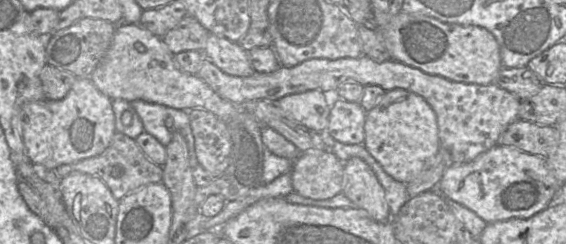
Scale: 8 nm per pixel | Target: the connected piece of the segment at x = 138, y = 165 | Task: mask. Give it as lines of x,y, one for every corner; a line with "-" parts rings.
117,131
114,133
109,145
101,154
74,163
60,165
56,167
54,171
60,179
73,172
97,177
107,185
117,200
122,199
128,193
147,184
162,182
163,176
163,168
146,157
135,139

